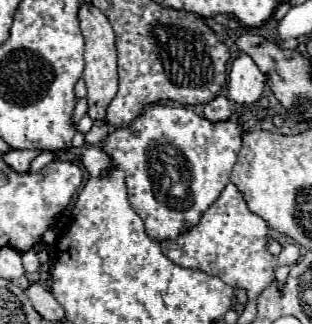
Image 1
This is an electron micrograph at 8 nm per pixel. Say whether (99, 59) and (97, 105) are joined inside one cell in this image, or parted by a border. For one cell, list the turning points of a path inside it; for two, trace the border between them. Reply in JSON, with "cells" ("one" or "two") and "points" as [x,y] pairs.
{"cells":"one","points":[[99,105]]}

